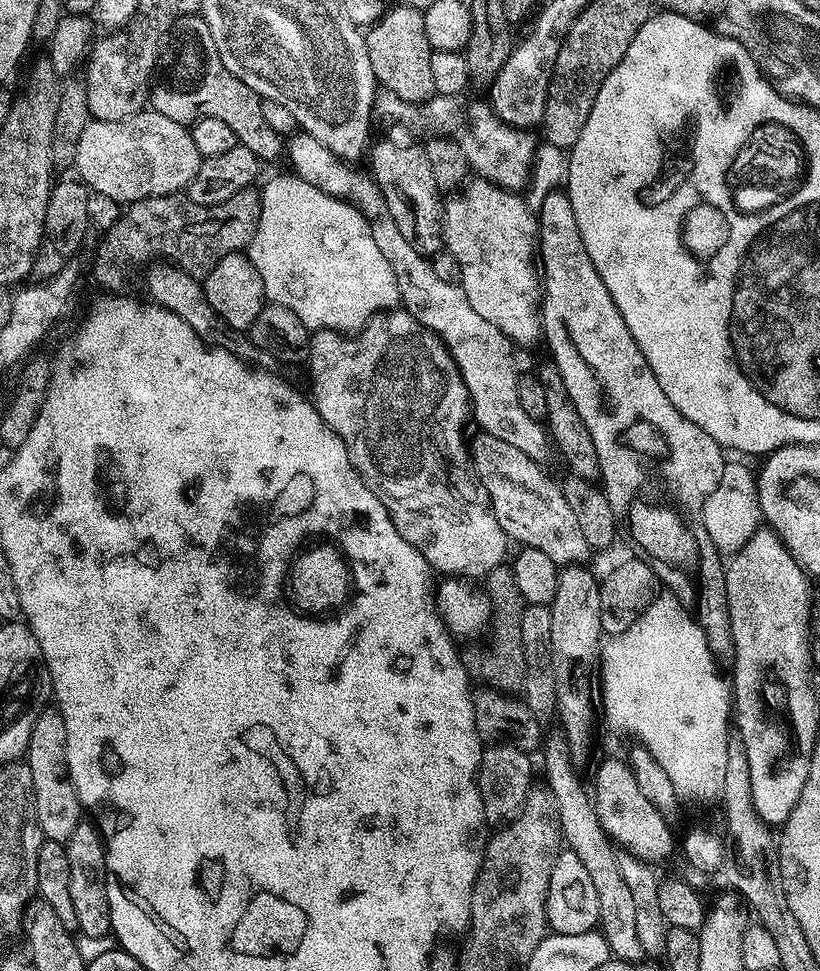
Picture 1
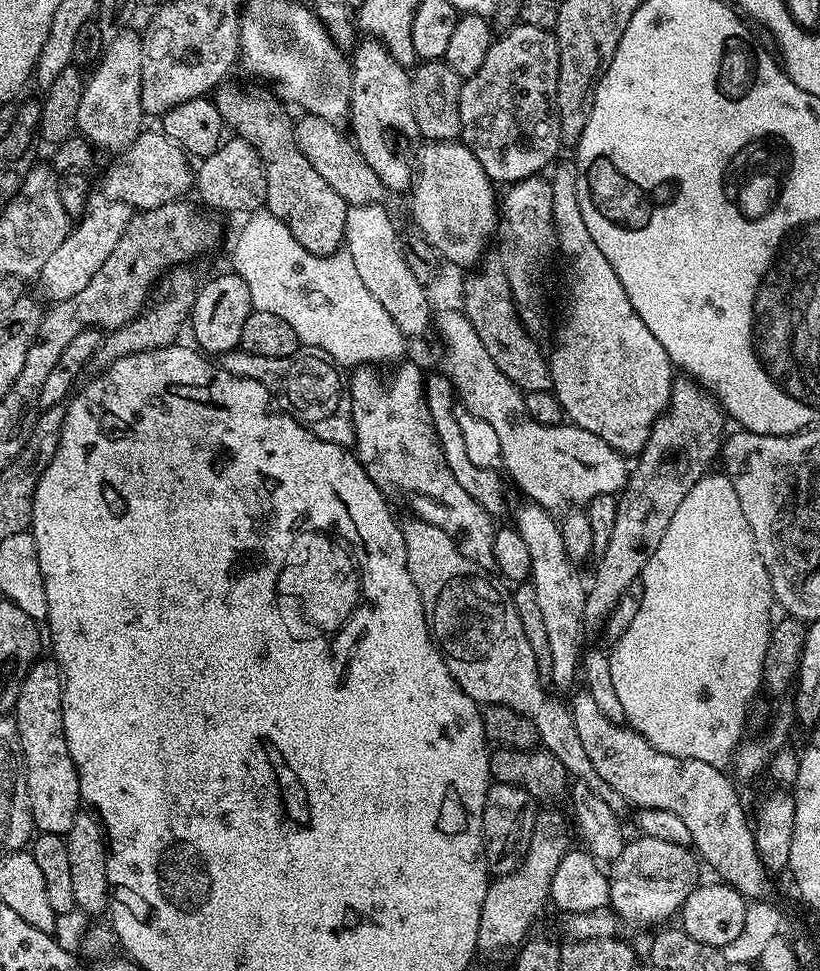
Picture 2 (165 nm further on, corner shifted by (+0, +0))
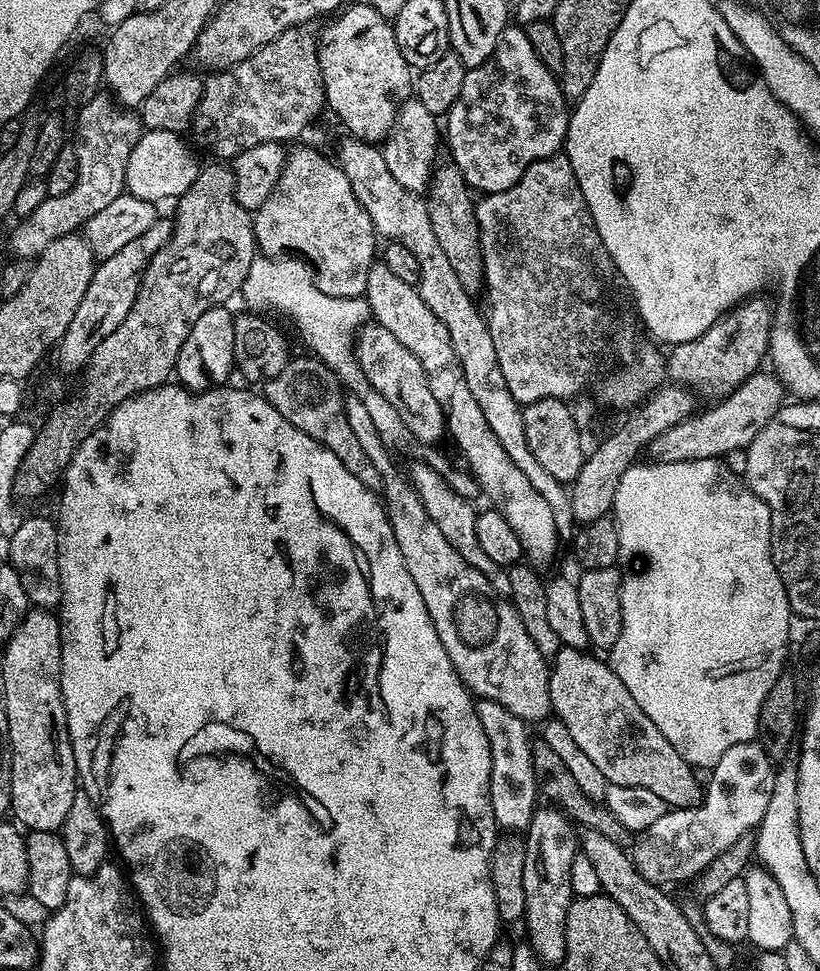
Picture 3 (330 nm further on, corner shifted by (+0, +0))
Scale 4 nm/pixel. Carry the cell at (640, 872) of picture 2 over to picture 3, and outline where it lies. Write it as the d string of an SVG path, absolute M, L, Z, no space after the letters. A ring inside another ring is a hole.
M759 741L730 746L709 776L699 804L667 809L654 825L633 839L632 861L651 884L661 885L666 876L678 872L703 872L718 854L725 853L738 838L751 833L760 824L774 788L775 767Z

